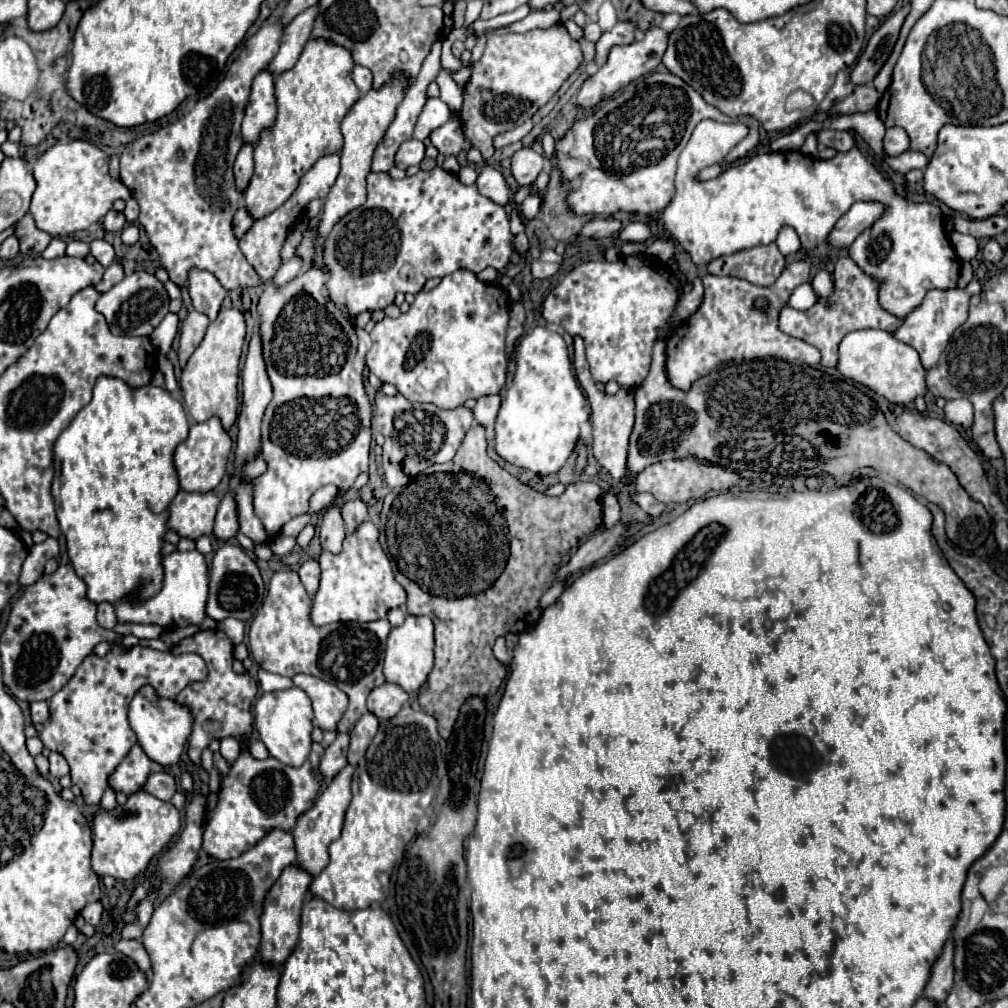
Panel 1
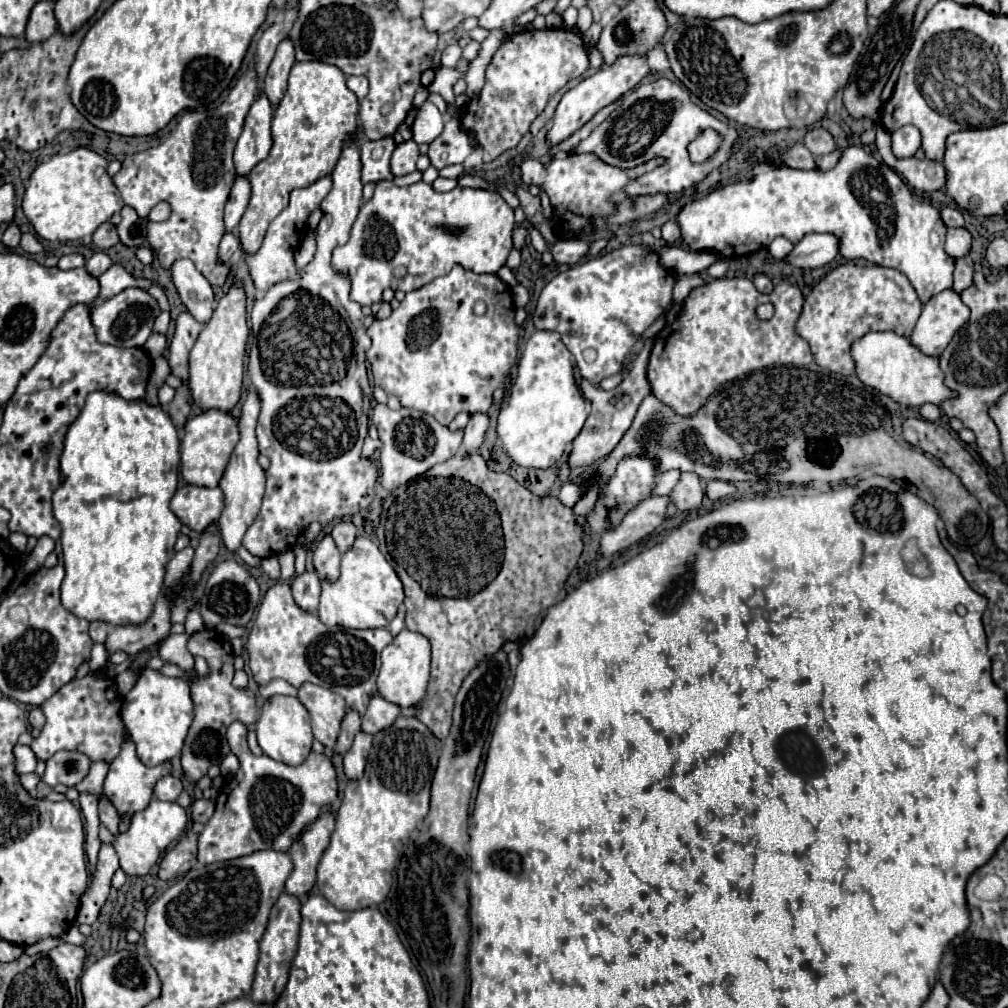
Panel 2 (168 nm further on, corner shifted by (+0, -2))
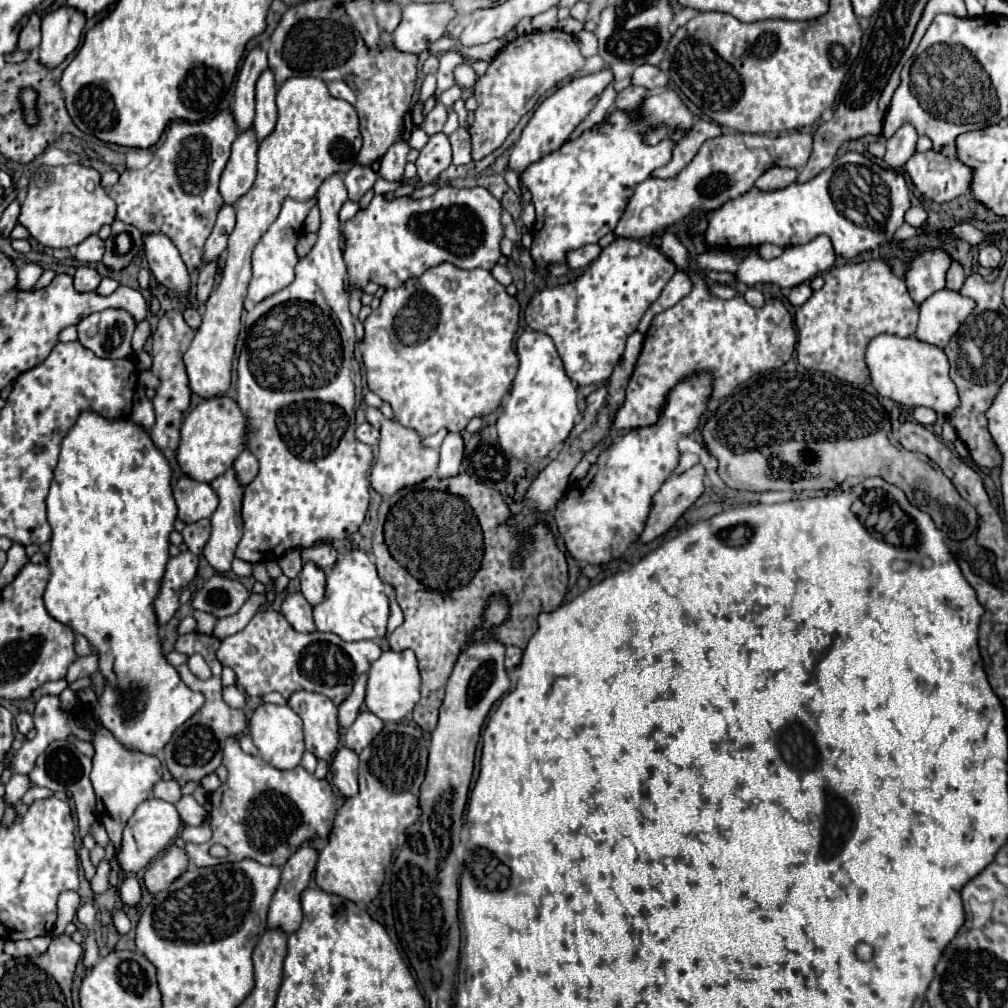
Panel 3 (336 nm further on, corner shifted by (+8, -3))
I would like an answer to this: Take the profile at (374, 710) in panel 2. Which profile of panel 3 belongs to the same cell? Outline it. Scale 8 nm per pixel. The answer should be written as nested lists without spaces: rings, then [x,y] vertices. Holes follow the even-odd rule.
[[[364,710],[358,714],[356,722],[346,730],[344,744],[360,752],[364,746],[368,746],[368,742],[372,742],[372,738],[382,730],[382,726],[384,722],[376,714],[372,714],[370,710]]]

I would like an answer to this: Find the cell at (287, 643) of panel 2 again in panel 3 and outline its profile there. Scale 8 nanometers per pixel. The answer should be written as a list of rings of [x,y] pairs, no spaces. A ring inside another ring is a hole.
[[[268,608],[258,610],[244,630],[224,638],[216,656],[222,666],[230,666],[236,672],[236,682],[244,686],[248,696],[262,696],[276,690],[284,698],[290,698],[296,690],[310,690],[326,694],[338,706],[380,652],[382,648],[374,640],[344,642],[330,632],[298,632],[282,612]]]

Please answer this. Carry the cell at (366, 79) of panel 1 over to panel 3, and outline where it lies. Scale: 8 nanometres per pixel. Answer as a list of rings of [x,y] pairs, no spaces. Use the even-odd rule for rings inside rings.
[[[340,80],[330,82],[330,84],[328,84],[328,90],[330,90],[330,94],[336,96],[336,98],[342,98],[342,100],[346,100],[346,102],[350,102],[350,104],[356,102],[356,94],[354,94],[354,90],[352,90],[346,82],[340,82]]]

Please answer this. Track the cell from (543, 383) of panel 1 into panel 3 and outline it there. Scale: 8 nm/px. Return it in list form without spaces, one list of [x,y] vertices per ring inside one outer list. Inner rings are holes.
[[[534,330],[522,332],[516,342],[516,354],[520,366],[510,394],[498,414],[498,442],[508,454],[518,460],[546,458],[550,450],[554,450],[568,438],[574,420],[580,414],[578,394],[572,380],[566,376],[562,358],[548,334]]]

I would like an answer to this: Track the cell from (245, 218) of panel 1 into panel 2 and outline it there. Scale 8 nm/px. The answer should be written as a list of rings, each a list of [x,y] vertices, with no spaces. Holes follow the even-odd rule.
[[[226,233],[222,237],[222,243],[220,243],[220,251],[218,251],[218,261],[220,263],[230,263],[230,257],[234,255],[234,251],[240,249],[240,243],[238,243],[238,237],[232,235],[232,233]]]

